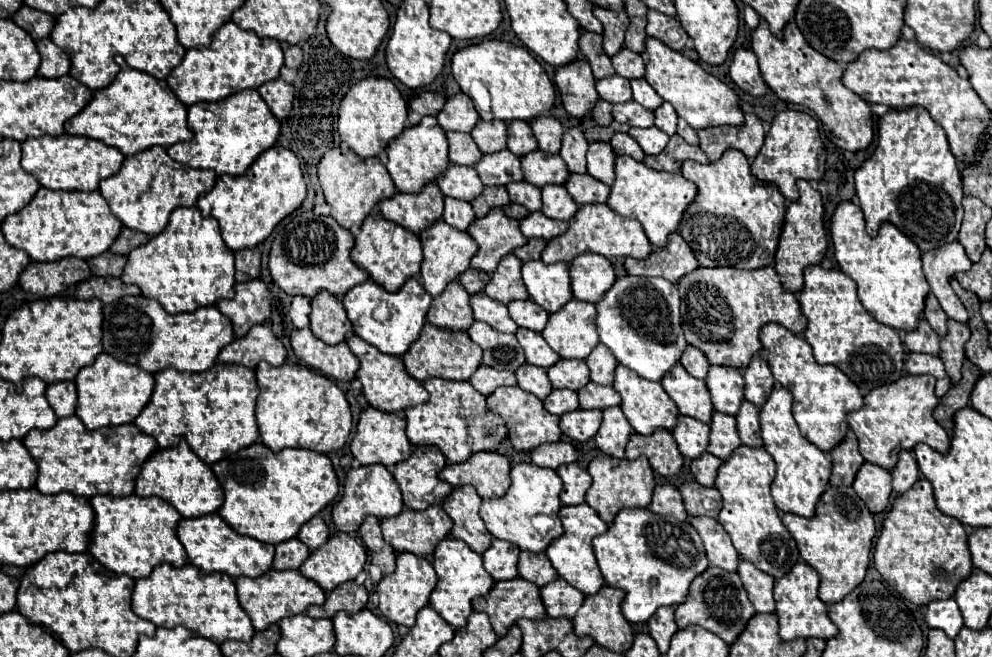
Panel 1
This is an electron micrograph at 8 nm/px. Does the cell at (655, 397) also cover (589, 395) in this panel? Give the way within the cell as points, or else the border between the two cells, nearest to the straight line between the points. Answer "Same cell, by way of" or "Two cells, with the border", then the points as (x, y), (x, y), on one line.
Two cells, with the border (613, 386), (614, 390), (618, 391), (618, 394), (621, 396), (622, 401), (620, 406)

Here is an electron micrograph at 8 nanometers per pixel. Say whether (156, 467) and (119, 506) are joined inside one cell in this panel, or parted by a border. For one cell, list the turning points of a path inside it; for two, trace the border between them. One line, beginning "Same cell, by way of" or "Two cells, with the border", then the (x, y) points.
Two cells, with the border (134, 494), (144, 498), (154, 497), (162, 499), (170, 503), (170, 506), (175, 507), (178, 514), (182, 515), (182, 518)

